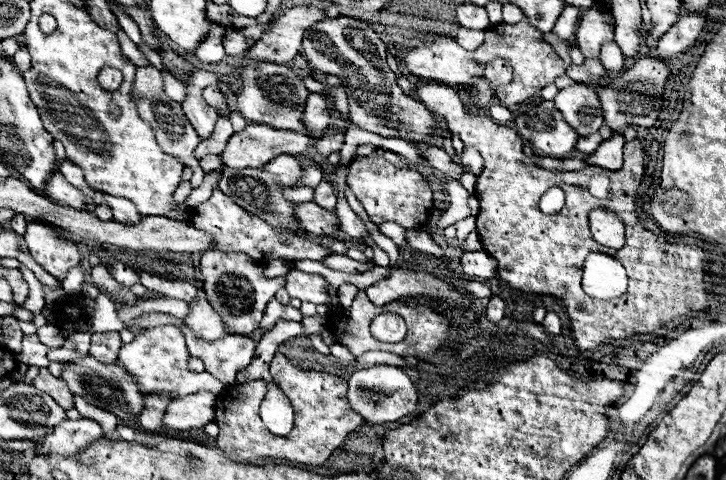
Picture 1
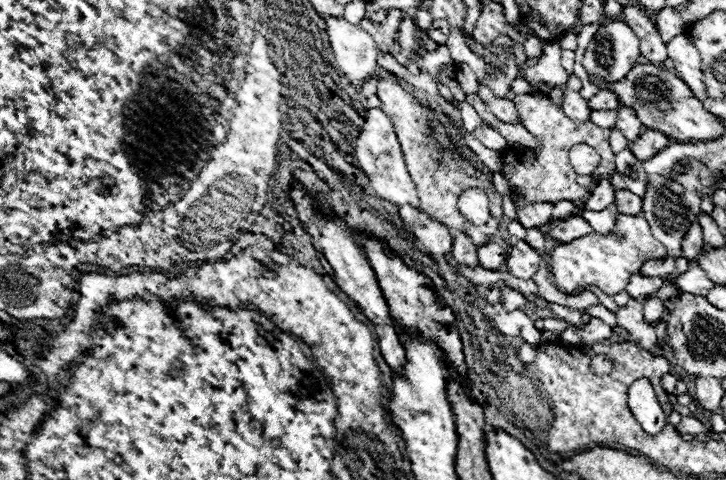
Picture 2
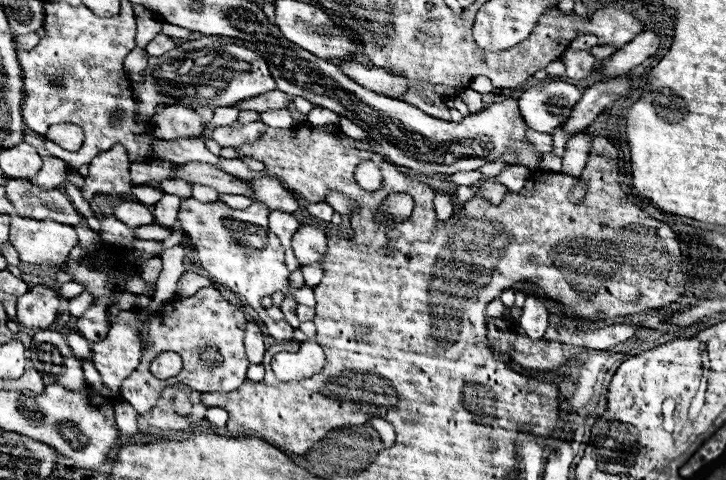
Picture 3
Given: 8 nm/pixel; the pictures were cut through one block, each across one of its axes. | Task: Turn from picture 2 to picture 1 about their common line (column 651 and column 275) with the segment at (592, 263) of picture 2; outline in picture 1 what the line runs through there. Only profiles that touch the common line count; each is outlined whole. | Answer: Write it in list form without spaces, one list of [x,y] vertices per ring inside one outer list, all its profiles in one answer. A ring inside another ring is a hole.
[[[214,190],[210,200],[192,208],[190,218],[192,218],[192,226],[196,230],[206,232],[210,238],[214,238],[214,250],[246,254],[246,256],[254,258],[256,262],[262,262],[262,264],[268,264],[272,260],[292,260],[292,262],[306,260],[306,258],[308,260],[322,260],[328,254],[332,254],[332,250],[328,246],[320,246],[314,240],[310,240],[308,236],[298,236],[294,232],[278,234],[274,230],[274,226],[270,226],[262,218],[246,212],[244,208],[234,204],[220,190]]]

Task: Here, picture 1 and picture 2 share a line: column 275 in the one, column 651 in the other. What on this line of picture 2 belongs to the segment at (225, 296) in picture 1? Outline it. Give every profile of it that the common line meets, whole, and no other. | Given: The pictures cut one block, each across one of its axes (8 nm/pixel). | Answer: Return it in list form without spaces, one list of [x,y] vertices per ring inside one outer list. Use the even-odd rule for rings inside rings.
[[[634,274],[628,282],[628,288],[626,292],[632,296],[632,298],[642,298],[642,296],[648,296],[648,284],[664,284],[660,278],[646,278],[646,276],[638,276]]]

